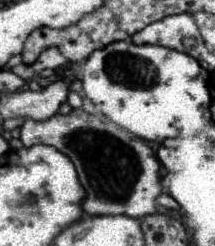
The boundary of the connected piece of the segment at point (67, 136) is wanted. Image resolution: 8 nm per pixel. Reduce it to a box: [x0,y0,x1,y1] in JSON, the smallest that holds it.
[21,109,161,219]

